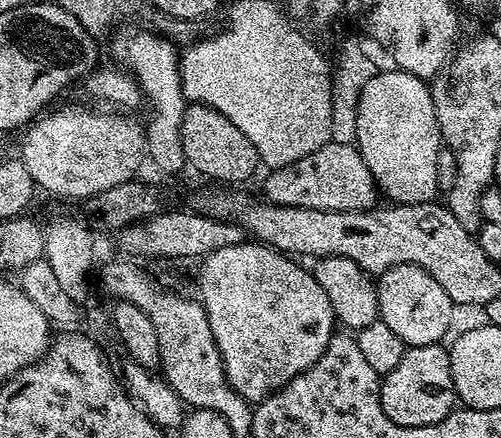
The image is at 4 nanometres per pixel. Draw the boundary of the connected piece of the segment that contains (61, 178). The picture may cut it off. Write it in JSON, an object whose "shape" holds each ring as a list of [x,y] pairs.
{"shape":[[[66,107],[63,111],[51,110],[41,117],[35,118],[25,128],[26,136],[22,139],[22,152],[20,158],[32,173],[35,188],[47,191],[50,195],[59,195],[62,199],[91,199],[96,193],[104,193],[104,189],[112,189],[121,183],[131,182],[134,175],[144,163],[146,140],[141,126],[138,127],[130,119],[125,119],[125,114],[110,113],[105,115],[102,111],[85,111],[82,107]]]}

